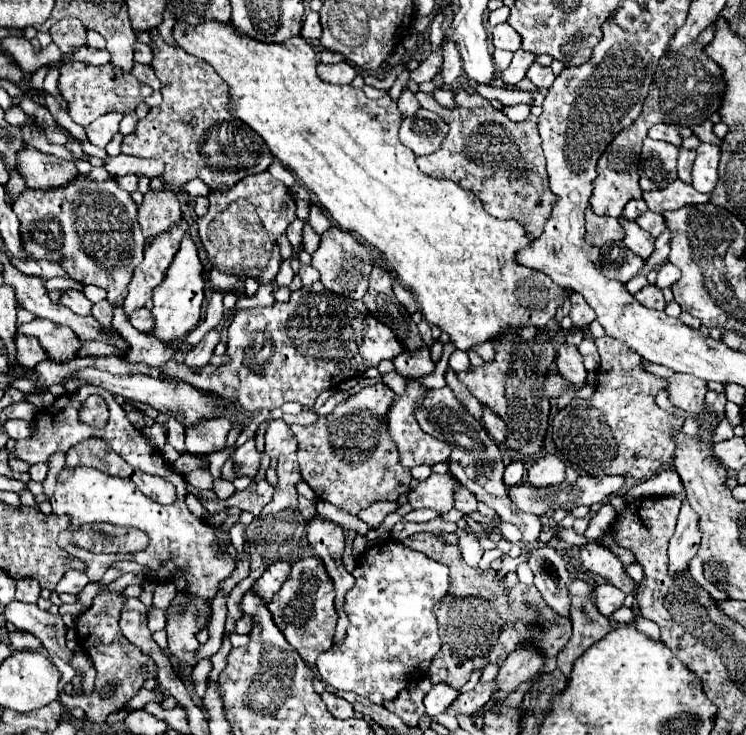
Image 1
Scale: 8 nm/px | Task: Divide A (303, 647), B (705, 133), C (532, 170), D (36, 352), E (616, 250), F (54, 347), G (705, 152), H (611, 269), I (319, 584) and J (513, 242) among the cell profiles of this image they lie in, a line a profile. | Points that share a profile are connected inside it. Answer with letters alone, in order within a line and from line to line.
A I
B
C
D
E H
F
G
J

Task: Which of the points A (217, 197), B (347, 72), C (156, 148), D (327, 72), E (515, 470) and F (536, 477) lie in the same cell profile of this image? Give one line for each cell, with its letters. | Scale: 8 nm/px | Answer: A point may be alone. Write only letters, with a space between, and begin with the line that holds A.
A
B D
C
E
F

